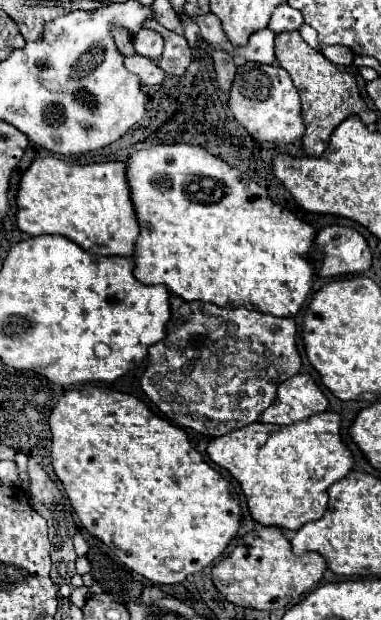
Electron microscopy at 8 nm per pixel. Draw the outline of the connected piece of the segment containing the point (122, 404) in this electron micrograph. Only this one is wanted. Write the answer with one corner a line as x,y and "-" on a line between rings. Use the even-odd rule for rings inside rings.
92,384
66,390
66,394
58,400
58,404
54,406
54,410
50,414
50,430
52,430
52,466
54,466
60,482
64,484
70,504
74,506
76,514
80,516
82,524
88,528
88,532
92,536
96,536
96,538
104,540
108,546
112,546
116,556
128,568
132,568
136,574
142,574
150,582
154,582
154,584
180,584
186,576
200,572
202,568
210,566
216,558
220,558
224,554
224,550
230,546
230,542
234,540
234,536
238,534
240,524
242,524
242,508
240,508
240,496
232,492
230,482
218,470
214,470
212,466
208,466
204,462
202,454
190,444
184,428
180,428
180,426
172,424
170,420
152,412
140,398
136,398
132,394
118,392
118,390
92,386

